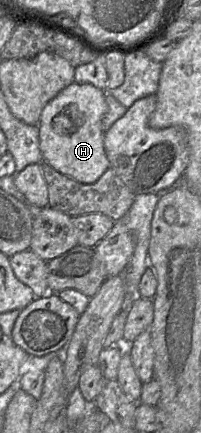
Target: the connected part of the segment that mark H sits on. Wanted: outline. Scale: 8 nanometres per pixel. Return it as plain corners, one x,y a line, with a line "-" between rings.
72,82
61,90
43,108
38,123
42,159
58,172
80,183
94,183
109,168
110,162
104,148
102,119
107,111
106,91
90,83

